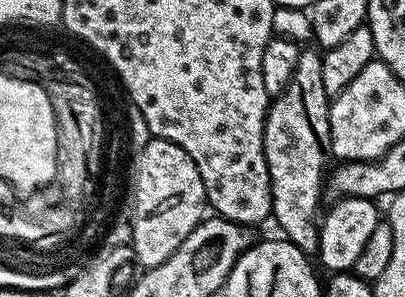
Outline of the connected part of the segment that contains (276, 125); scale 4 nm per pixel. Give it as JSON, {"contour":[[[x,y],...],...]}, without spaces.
{"contour":[[[306,47],[297,55],[297,65],[287,86],[280,94],[272,97],[269,112],[265,115],[263,134],[263,150],[273,195],[272,219],[277,220],[278,226],[285,231],[282,232],[284,239],[290,240],[299,251],[306,254],[317,251],[319,213],[322,211],[327,175],[325,156],[329,146],[331,103],[327,90],[323,90],[322,53],[316,47],[313,48]]]}

